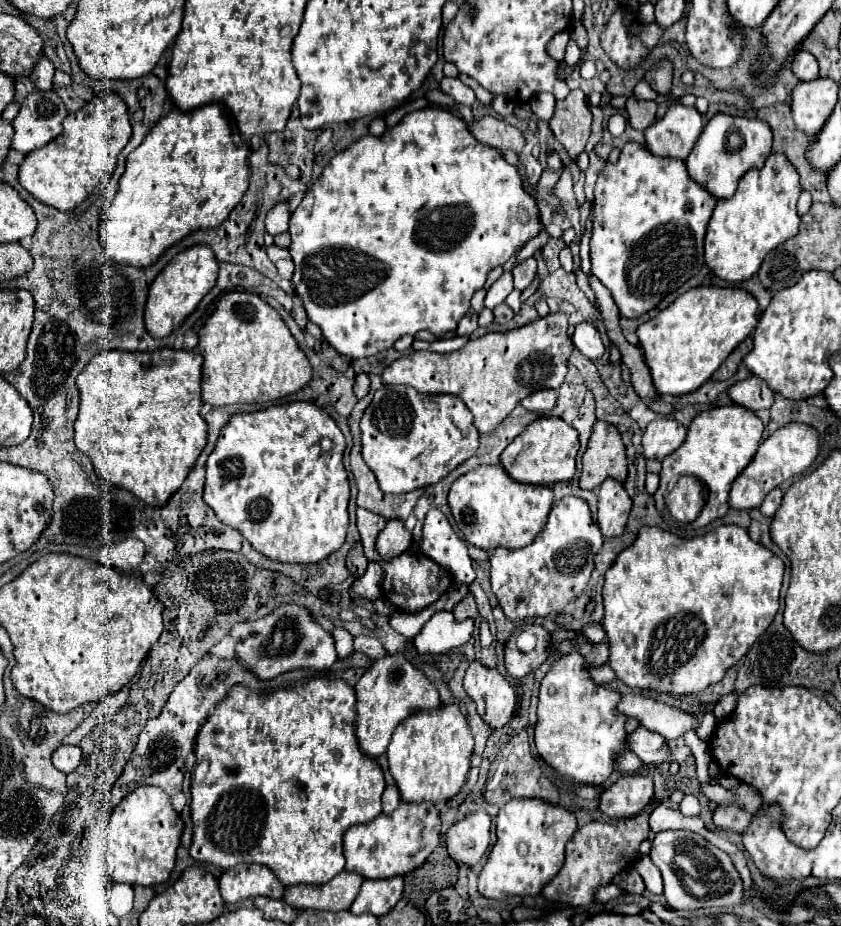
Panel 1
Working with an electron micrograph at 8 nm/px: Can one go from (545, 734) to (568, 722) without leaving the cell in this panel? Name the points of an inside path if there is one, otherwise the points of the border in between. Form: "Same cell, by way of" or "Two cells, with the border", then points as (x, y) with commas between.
Same cell, by way of (554, 724)

